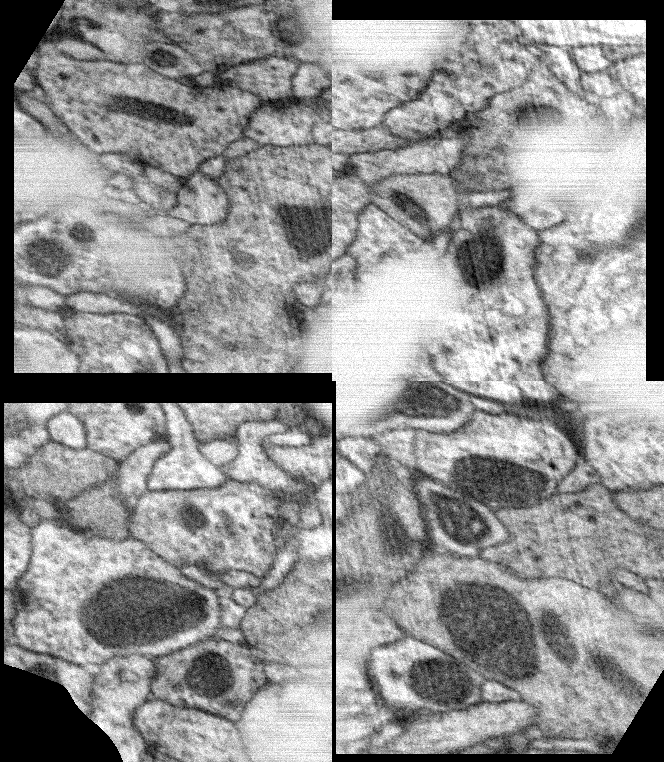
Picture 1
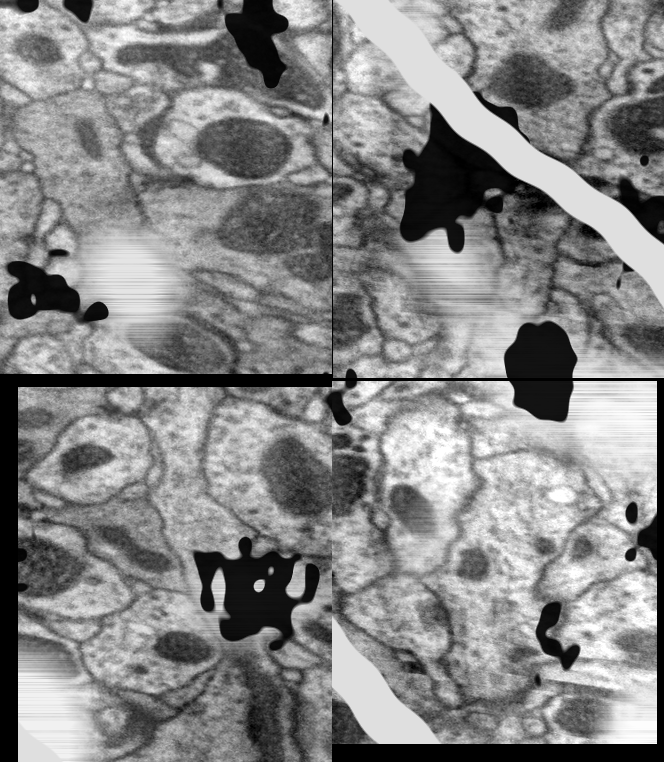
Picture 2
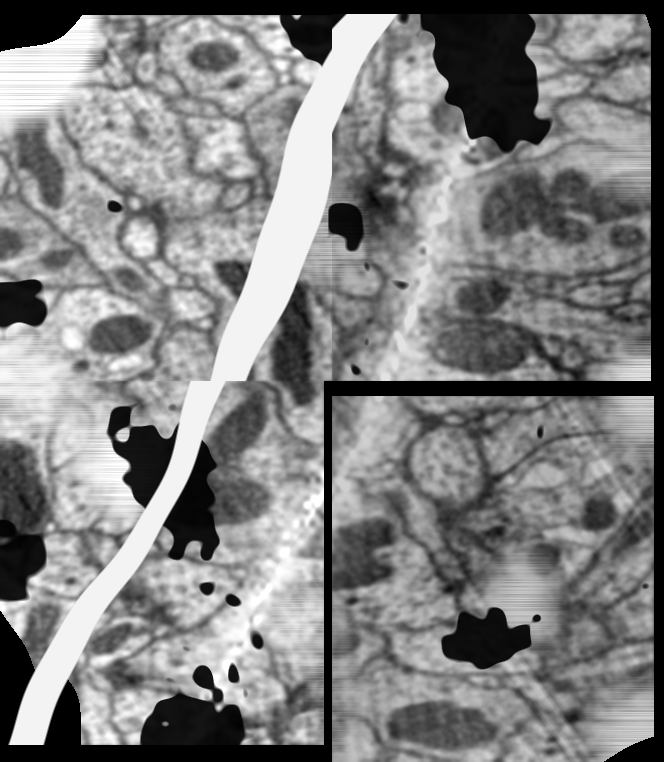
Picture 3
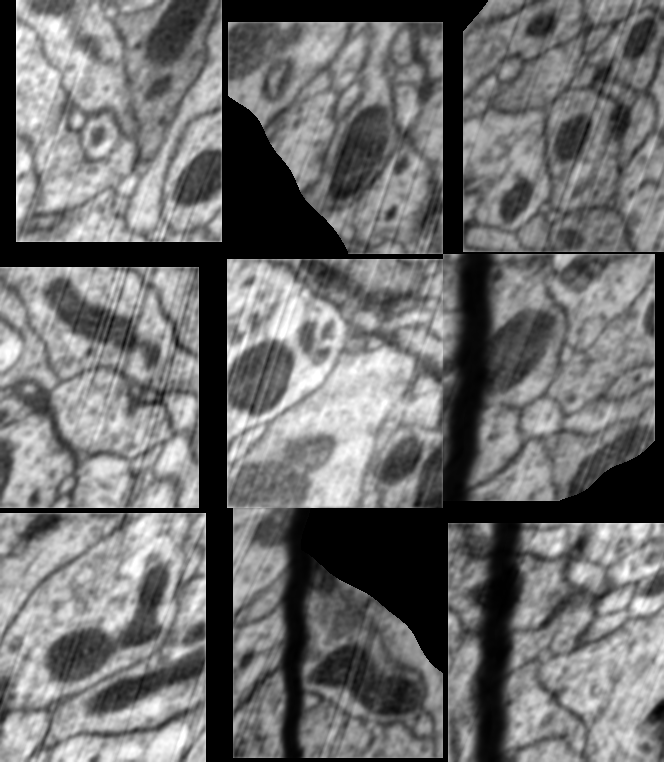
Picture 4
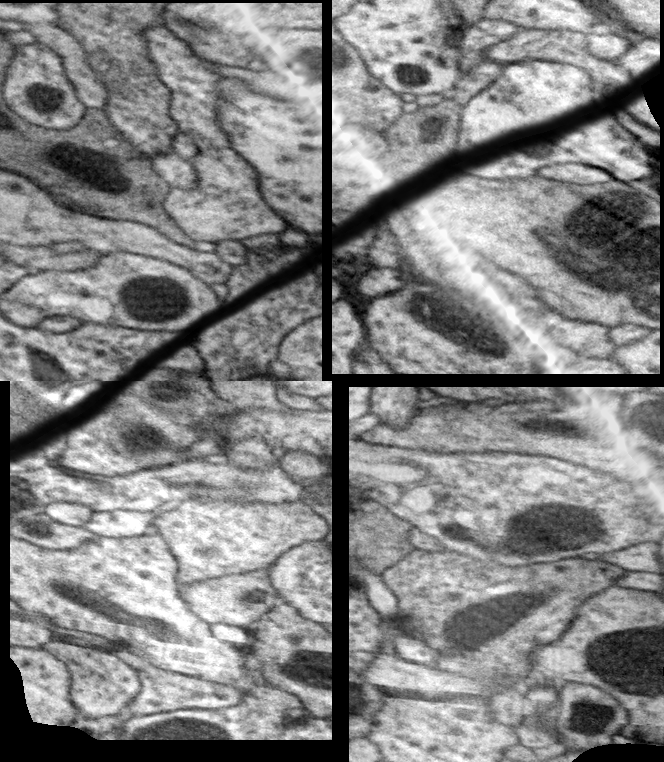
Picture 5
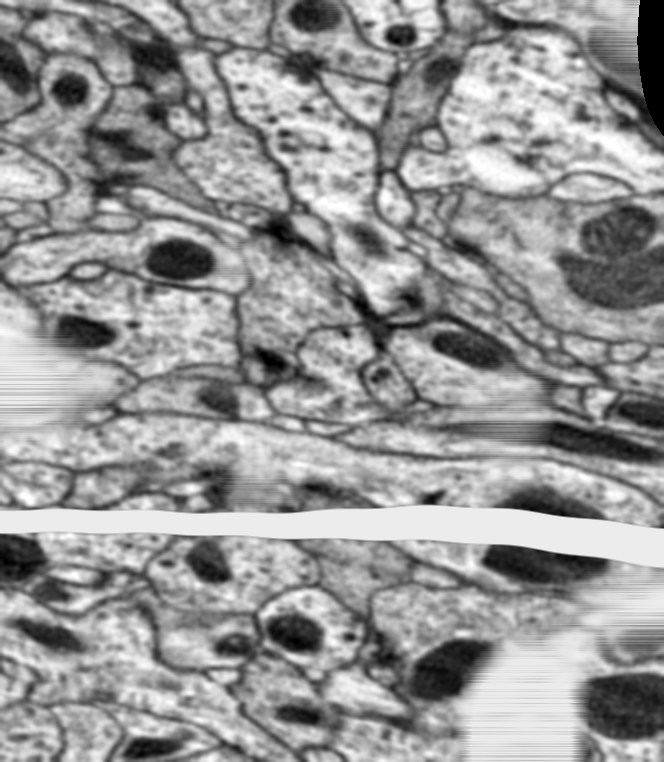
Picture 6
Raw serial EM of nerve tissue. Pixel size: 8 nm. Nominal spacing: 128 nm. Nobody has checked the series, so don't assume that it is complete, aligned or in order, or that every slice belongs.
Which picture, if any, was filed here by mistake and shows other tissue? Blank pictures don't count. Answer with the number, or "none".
none

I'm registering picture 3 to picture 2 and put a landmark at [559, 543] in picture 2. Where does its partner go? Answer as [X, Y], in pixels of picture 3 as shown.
[616, 518]

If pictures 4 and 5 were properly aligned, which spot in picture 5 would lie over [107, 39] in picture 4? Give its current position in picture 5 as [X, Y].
[114, 122]

